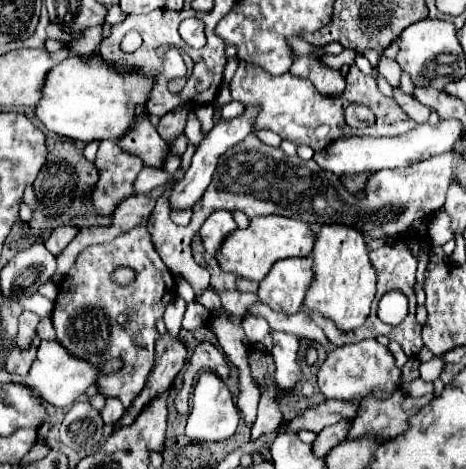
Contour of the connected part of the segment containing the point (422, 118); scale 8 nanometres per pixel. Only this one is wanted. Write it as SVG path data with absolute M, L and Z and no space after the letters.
M399 86L394 88L394 99L416 123L423 124L428 121L431 112L430 109L421 104L418 100L404 95Z

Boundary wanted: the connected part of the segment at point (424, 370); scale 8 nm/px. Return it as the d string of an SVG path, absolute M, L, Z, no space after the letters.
M432 357L430 361L420 363L420 377L422 377L424 381L434 381L434 379L440 377L444 365L446 365L446 363L444 363L442 357Z

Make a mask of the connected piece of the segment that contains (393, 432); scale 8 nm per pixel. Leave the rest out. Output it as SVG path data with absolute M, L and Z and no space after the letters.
M394 391L394 395L388 399L366 397L360 401L360 409L352 421L348 439L362 435L380 435L382 439L396 437L406 431L410 417L414 417L430 401L432 395L414 399L406 397L402 391Z

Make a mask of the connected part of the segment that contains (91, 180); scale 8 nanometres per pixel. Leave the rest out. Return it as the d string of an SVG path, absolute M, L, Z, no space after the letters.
M48 139L48 161L38 173L38 179L34 181L34 193L38 197L38 209L34 211L30 225L36 231L48 231L62 223L72 223L76 227L90 227L90 225L110 225L110 219L102 219L94 215L92 203L82 203L82 193L86 189L92 189L98 179L98 171L94 163L86 161L82 151L72 143L64 139Z

